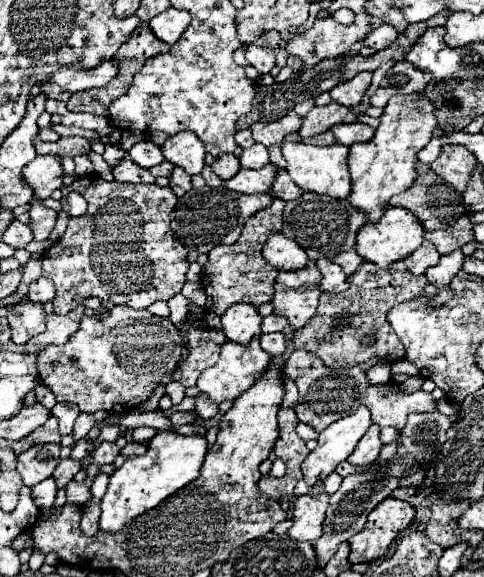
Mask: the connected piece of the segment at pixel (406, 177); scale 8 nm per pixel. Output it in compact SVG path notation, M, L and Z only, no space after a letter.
M425 95L419 97L419 101L391 97L383 109L375 137L367 143L355 143L349 147L347 165L351 171L351 195L347 201L351 207L363 211L369 217L367 223L377 223L383 217L389 199L409 189L409 185L415 181L417 153L431 141L435 127L435 111L431 109L431 101L427 101Z

